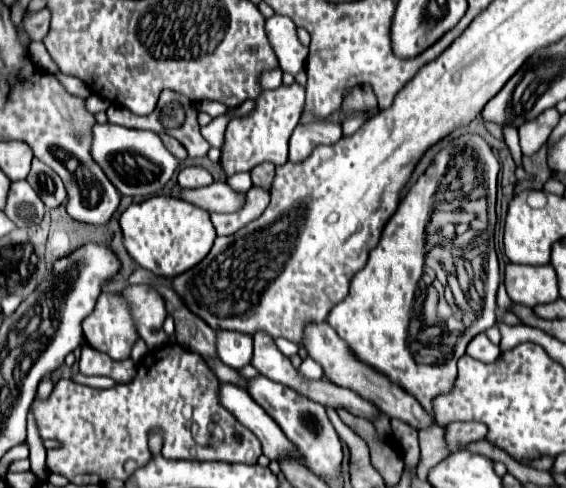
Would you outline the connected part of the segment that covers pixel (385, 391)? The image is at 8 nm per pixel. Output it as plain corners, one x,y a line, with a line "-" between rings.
311,322
311,326
307,326
307,334
303,334
301,346
307,350
307,354
315,362
319,362
319,366
323,368
329,382
355,390
357,394
363,394
363,398
367,398
369,402
375,402
375,406
379,406
379,410
383,410
383,414
387,412
389,418
399,418
415,430
427,428
433,422
433,416
427,414
411,394
407,394
403,388
393,384
385,374
373,370
371,366
367,366
359,358
355,358
353,350
347,346
347,342
343,342
327,322
319,322
319,324

